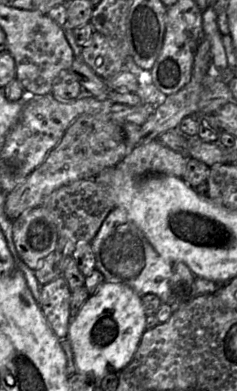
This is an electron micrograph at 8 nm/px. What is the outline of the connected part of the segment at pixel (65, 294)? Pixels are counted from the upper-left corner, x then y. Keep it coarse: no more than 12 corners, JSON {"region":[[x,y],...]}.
{"region":[[62,275],[42,285],[41,309],[68,338],[71,293]]}

